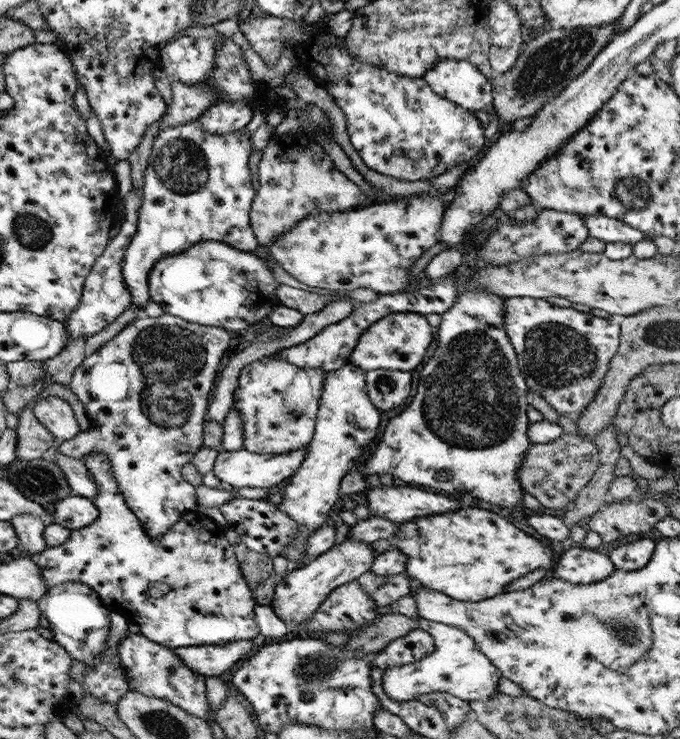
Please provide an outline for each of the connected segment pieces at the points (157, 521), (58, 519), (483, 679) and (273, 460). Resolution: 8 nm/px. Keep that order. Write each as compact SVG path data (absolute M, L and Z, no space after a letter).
M165 312L155 318L140 315L140 317L125 325L113 338L102 344L95 353L86 356L84 361L73 371L68 386L71 388L73 396L84 406L85 416L89 418L89 429L80 431L74 438L58 442L55 450L63 456L79 460L89 453L106 454L115 484L117 484L117 488L119 488L119 492L123 496L125 505L130 508L130 511L135 515L149 538L156 538L156 536L165 534L167 529L179 518L182 511L196 509L195 489L181 477L181 466L186 462L190 462L194 454L203 447L201 438L204 422L207 421L207 394L213 388L215 371L217 371L219 362L221 362L220 357L232 346L233 342L237 342L233 334L220 326L205 326L201 323L187 322L185 319Z
M71 494L55 504L52 517L55 524L77 530L91 524L97 518L97 513L91 500Z
M418 622L418 629L423 630L427 635L433 638L435 649L432 649L425 656L421 656L419 660L411 664L399 664L395 667L388 666L382 674L382 689L387 697L396 700L397 703L417 699L419 695L427 696L433 691L444 692L451 696L460 698L464 701L472 701L473 699L489 699L491 695L499 693L497 691L496 682L500 678L498 668L495 668L489 662L489 659L475 647L475 643L465 633L455 632L451 626L441 624L430 624L429 622Z
M306 446L287 454L255 454L243 448L232 451L218 451L211 472L221 484L231 488L258 487L267 489L287 480L304 461Z

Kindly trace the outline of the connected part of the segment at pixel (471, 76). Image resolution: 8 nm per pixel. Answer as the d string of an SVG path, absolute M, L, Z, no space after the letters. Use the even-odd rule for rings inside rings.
M440 60L421 76L441 98L465 110L486 110L492 104L492 85L465 60Z

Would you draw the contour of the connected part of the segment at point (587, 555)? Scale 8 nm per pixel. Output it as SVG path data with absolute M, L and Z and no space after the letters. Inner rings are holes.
M579 546L562 552L557 562L554 562L552 571L561 580L582 585L600 581L609 576L613 569L613 563L601 550Z

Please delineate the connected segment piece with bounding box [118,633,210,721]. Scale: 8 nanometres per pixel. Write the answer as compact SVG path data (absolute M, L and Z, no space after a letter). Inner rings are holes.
M129 633L129 636L118 642L118 657L120 664L125 668L127 684L131 691L162 698L197 718L208 720L210 708L205 700L205 676L193 672L182 664L172 653L171 648L151 642L142 635Z

